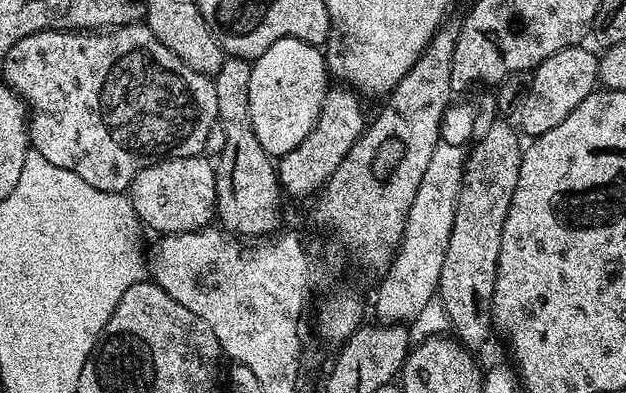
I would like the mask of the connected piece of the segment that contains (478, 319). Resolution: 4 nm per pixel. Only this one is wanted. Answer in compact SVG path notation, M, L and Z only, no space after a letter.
M494 121L491 129L487 129L487 133L480 136L469 151L469 160L465 162L463 181L455 205L455 221L451 225L451 237L447 241L447 253L443 253L443 273L439 273L437 286L437 295L447 309L452 334L464 347L470 349L483 346L485 338L493 327L493 290L497 276L503 221L507 217L507 209L511 205L511 197L519 181L523 143L520 143L522 140L514 128L513 132L507 124L501 122L505 121Z

